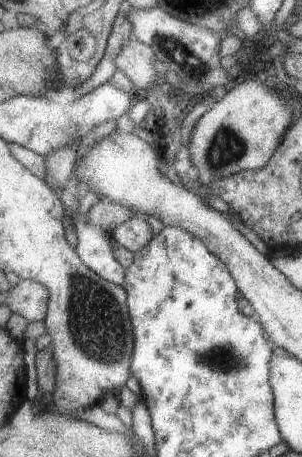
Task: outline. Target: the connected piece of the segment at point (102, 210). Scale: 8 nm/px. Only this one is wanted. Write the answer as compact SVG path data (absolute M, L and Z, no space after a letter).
M108 200L95 203L86 214L88 223L108 234L112 234L123 222L135 216L128 207L112 204Z

